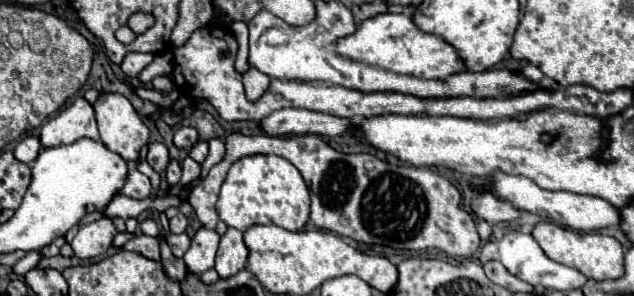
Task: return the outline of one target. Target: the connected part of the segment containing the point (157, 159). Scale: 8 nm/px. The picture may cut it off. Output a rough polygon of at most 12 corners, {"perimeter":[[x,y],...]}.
{"perimeter":[[150,144],[148,164],[162,174],[170,162],[168,148]]}

